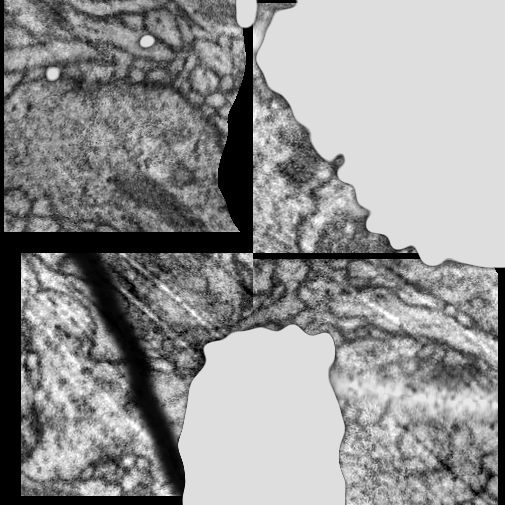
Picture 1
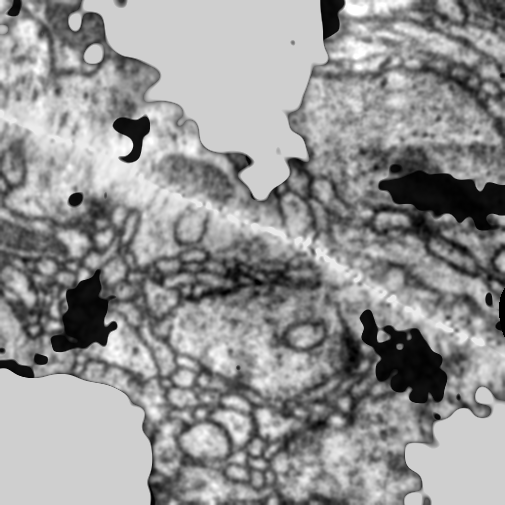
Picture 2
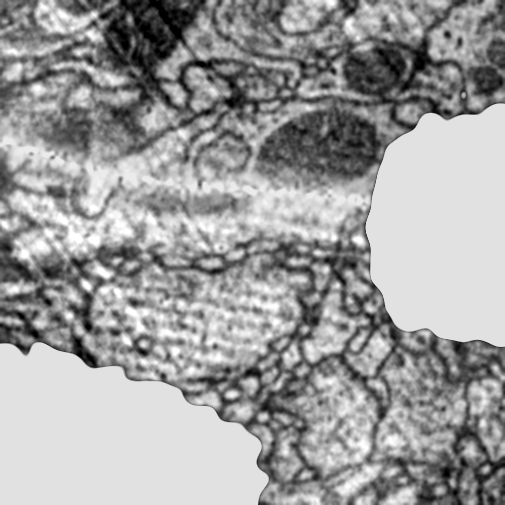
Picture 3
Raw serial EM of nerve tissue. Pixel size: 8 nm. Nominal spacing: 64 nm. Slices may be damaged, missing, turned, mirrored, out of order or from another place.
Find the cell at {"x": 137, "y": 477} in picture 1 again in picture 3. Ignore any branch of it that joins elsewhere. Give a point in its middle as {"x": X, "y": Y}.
{"x": 329, "y": 335}

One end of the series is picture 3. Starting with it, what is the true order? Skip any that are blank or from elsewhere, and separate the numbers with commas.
3, 2, 1

